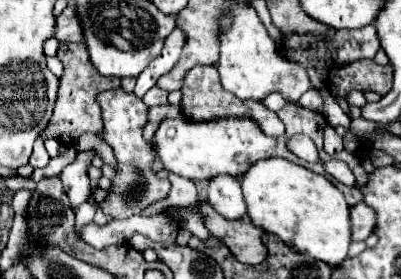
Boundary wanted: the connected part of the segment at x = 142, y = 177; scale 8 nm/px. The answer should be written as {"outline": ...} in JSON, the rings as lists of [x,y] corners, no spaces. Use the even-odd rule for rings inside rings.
{"outline":[[[116,89],[100,93],[98,103],[104,119],[104,141],[114,149],[114,157],[118,161],[118,177],[112,179],[112,191],[108,195],[108,203],[104,203],[102,209],[112,219],[124,219],[142,213],[142,209],[146,209],[150,203],[164,199],[170,191],[170,181],[158,179],[150,169],[154,157],[150,143],[142,137],[142,127],[146,125],[148,111],[142,99],[134,97],[132,93],[124,93],[122,89]]]}

